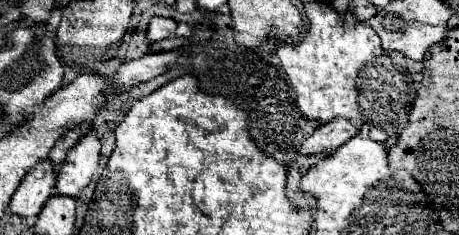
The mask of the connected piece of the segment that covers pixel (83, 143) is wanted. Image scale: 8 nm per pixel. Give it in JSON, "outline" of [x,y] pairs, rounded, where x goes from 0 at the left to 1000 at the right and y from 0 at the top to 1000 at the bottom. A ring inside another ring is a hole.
{"outline":[[[192,557],[144,660],[144,694],[131,719],[122,770],[126,821],[170,838],[174,813],[200,770],[214,719],[214,668],[218,668],[218,609],[209,574]]]}

